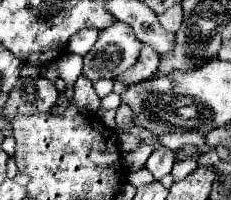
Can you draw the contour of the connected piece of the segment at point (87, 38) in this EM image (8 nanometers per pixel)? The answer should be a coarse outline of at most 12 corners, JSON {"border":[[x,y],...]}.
{"border":[[81,30],[67,42],[67,52],[83,56],[97,42],[97,30]]}

